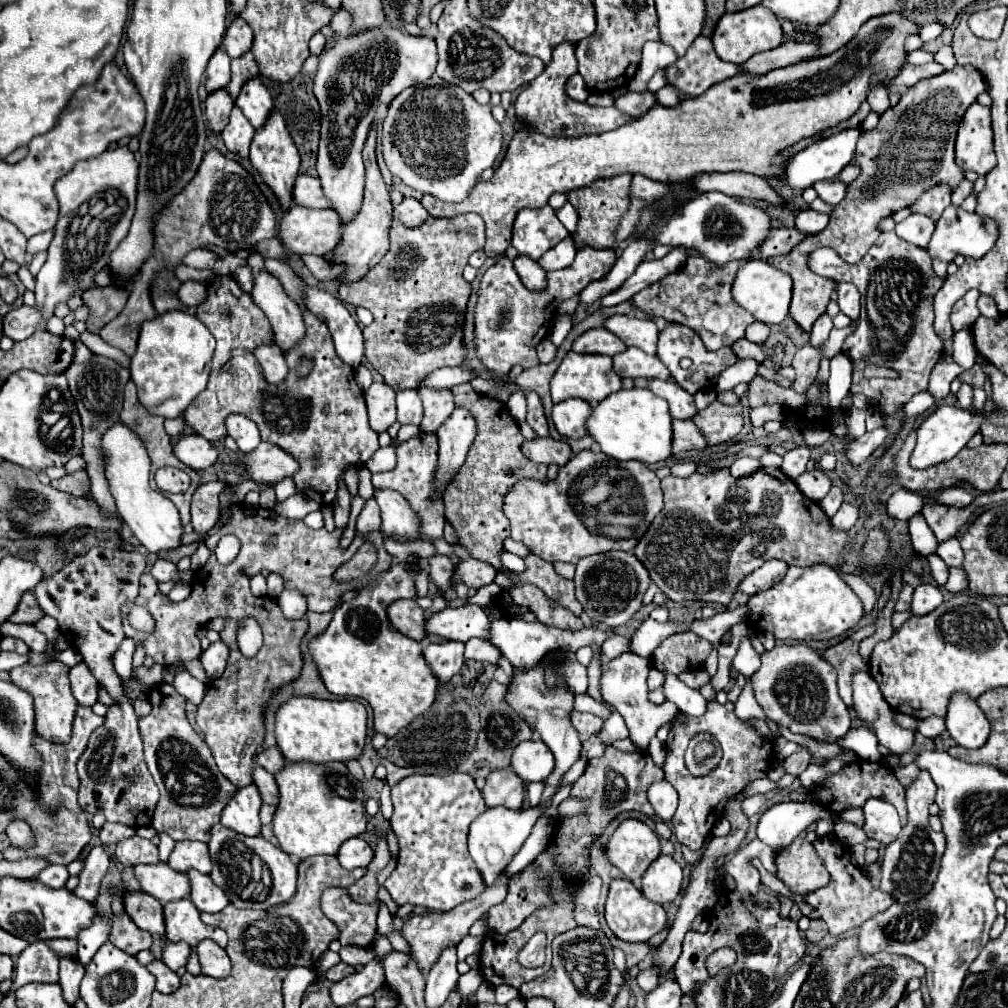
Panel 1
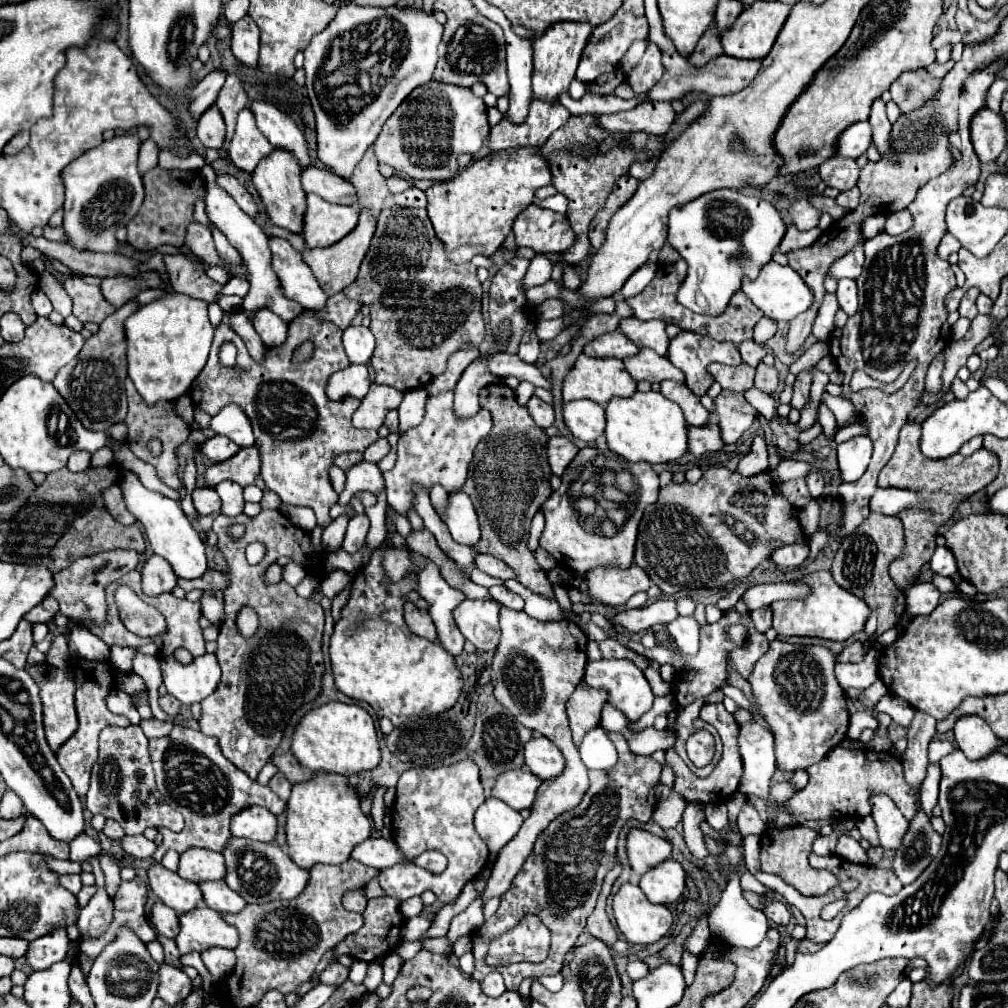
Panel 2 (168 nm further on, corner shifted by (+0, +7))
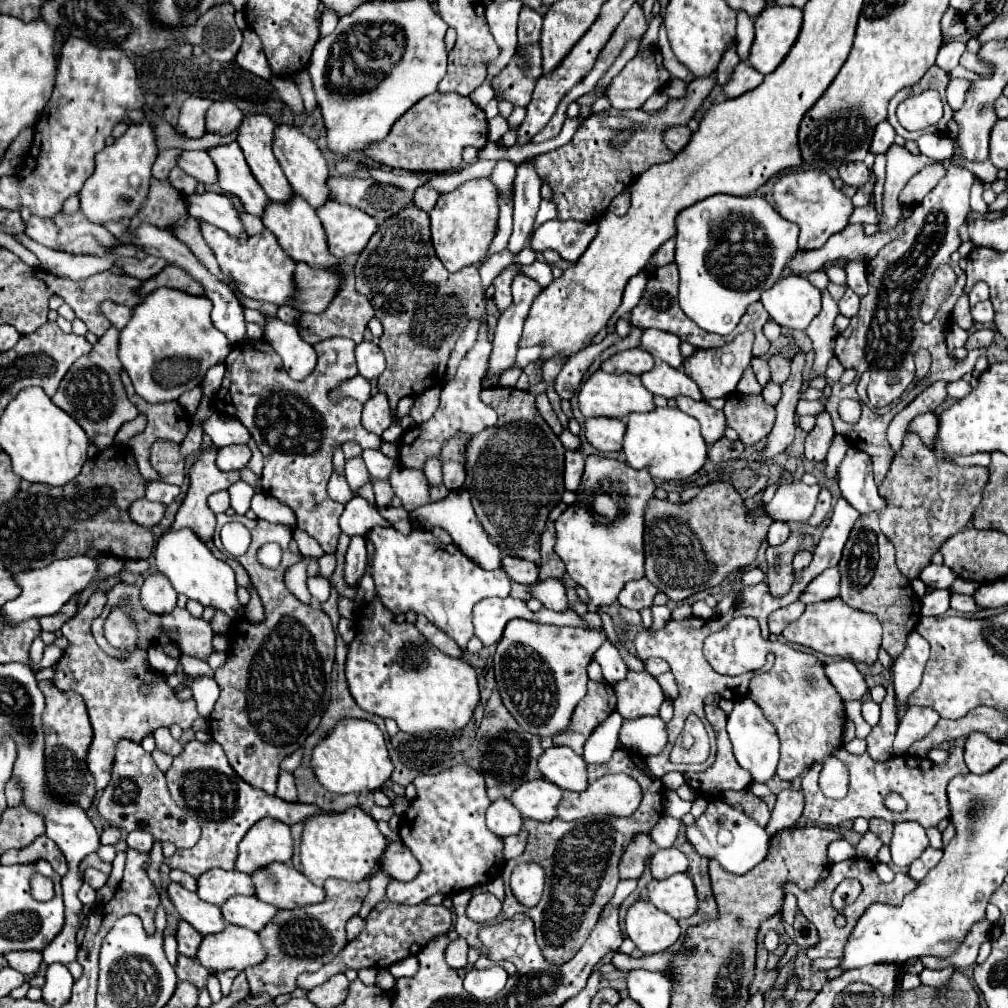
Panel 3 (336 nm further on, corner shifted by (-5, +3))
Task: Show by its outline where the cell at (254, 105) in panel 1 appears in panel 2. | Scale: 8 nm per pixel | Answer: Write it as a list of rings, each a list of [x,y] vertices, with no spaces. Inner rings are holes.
[[[254,101],[248,105],[250,111],[254,111],[258,129],[264,133],[264,137],[272,143],[272,147],[282,147],[288,149],[296,155],[302,167],[308,165],[308,149],[306,149],[306,139],[298,125],[282,111],[272,107],[266,101]]]

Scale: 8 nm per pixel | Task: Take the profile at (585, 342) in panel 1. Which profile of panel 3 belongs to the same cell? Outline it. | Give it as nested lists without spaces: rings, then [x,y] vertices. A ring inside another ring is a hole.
[[[629,349],[623,353],[613,355],[607,363],[603,363],[603,371],[607,373],[631,373],[631,375],[643,375],[647,371],[651,371],[651,367],[655,367],[655,359],[643,351],[643,349]]]

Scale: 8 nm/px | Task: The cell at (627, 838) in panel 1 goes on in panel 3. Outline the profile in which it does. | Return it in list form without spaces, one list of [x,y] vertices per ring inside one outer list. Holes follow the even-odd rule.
[[[671,847],[671,849],[659,849],[651,859],[651,873],[655,879],[665,879],[675,873],[685,873],[689,869],[687,857]]]

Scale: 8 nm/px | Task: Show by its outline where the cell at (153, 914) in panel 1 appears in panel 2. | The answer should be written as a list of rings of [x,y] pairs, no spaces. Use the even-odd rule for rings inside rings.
[[[156,901],[150,913],[150,921],[154,923],[156,931],[160,935],[166,935],[170,939],[176,937],[178,933],[178,913],[170,911],[170,907],[166,907],[162,901]]]

